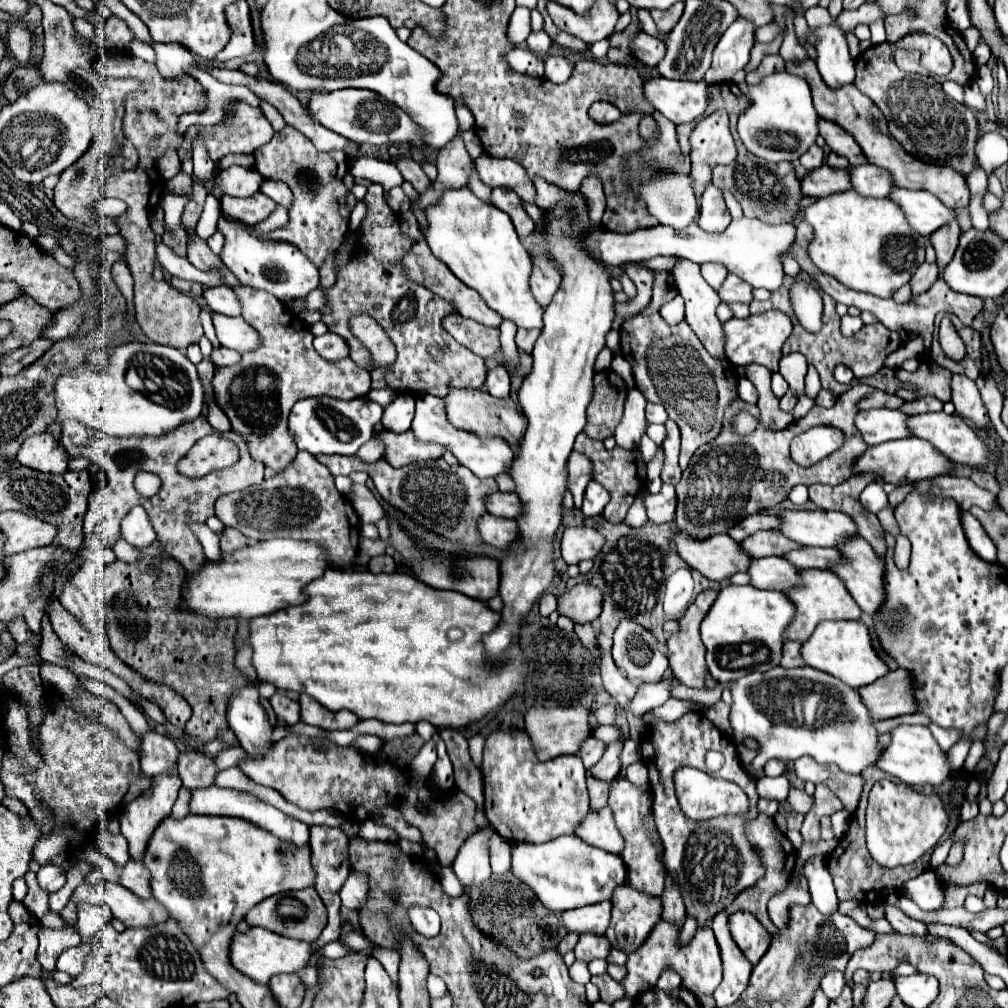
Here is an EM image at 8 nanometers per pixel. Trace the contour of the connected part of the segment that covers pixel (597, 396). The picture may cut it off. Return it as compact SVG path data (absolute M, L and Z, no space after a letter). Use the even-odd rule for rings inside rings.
M613 371L597 373L593 379L593 397L587 407L585 435L597 441L613 437L615 427L623 417L623 405L627 397L627 387L619 375Z

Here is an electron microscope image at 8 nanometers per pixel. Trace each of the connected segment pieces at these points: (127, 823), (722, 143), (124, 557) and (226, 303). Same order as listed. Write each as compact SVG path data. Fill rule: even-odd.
M159 773L151 779L151 789L147 789L147 793L143 793L141 797L133 799L121 813L119 821L121 821L121 833L125 835L127 843L129 843L129 853L133 859L141 859L147 841L151 837L151 833L155 831L155 827L159 825L161 819L165 819L171 813L171 807L177 799L177 793L181 789L181 779L177 777L179 773Z
M717 109L703 117L689 137L691 143L691 179L697 201L705 187L711 183L711 171L715 165L729 165L737 157L737 149L729 131L727 111Z
M123 538L116 541L112 550L116 554L117 559L126 563L135 563L143 559L143 554Z
M227 285L209 289L209 293L205 293L205 301L211 311L217 311L223 315L241 315L239 301L237 301L233 289Z

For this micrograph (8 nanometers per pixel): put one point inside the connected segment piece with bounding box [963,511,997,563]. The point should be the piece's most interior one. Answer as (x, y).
(979, 540)

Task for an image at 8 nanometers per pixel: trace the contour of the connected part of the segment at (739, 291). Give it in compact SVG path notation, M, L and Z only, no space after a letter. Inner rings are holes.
M733 273L727 275L725 283L721 285L721 289L717 291L717 295L721 297L721 301L725 303L735 303L735 301L741 301L741 303L751 303L753 301L753 295L751 295L753 287L743 283L739 277L735 277Z

